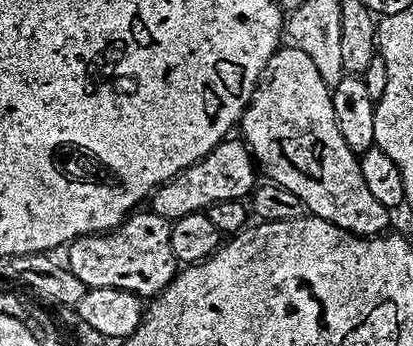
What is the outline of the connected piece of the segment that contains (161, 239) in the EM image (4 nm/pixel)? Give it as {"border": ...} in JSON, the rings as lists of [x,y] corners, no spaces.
{"border":[[[136,211],[121,225],[106,233],[78,237],[67,246],[66,267],[89,289],[130,291],[141,299],[161,293],[176,278],[178,262],[170,247],[172,222],[157,213]]]}

